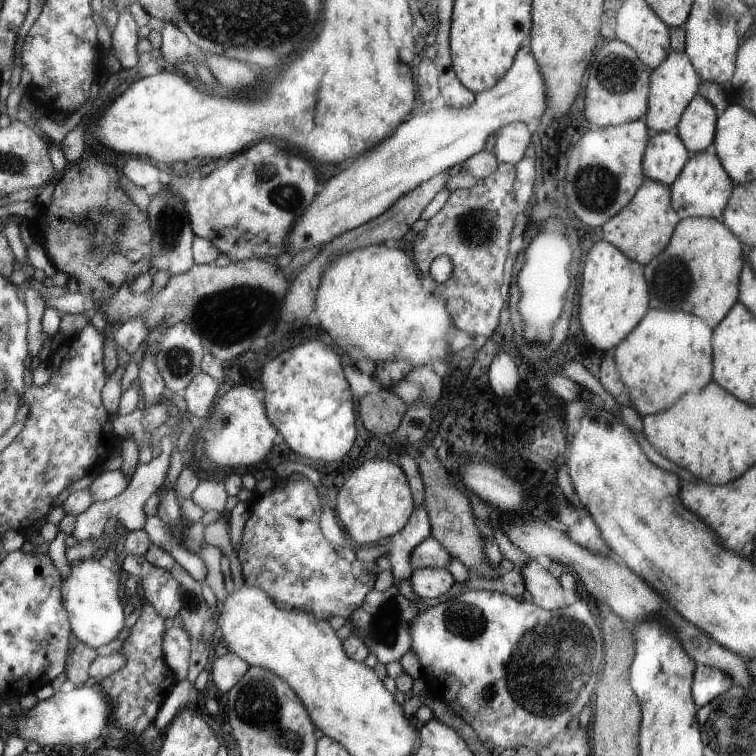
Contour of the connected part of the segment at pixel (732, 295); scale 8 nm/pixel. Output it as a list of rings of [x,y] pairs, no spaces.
[[[686,217],[677,224],[674,240],[645,264],[651,290],[650,309],[684,311],[702,318],[711,329],[726,318],[740,300],[745,250],[741,240],[723,223],[708,217]]]

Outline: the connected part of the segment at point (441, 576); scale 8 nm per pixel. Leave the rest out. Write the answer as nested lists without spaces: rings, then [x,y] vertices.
[[[424,567],[414,570],[410,576],[414,594],[422,599],[444,596],[454,583],[454,577],[447,568]]]

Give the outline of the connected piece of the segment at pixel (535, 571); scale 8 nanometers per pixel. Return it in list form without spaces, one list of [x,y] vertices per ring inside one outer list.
[[[531,559],[520,570],[524,578],[525,590],[530,592],[533,603],[538,608],[558,610],[568,605],[561,581],[554,578],[541,564]]]

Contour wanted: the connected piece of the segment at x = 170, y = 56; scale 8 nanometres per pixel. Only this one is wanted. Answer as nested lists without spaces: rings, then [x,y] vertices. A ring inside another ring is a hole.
[[[166,22],[160,34],[162,34],[161,62],[163,65],[175,67],[178,70],[178,63],[188,62],[190,40],[172,22]]]

